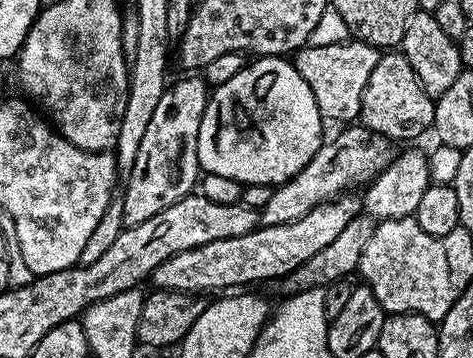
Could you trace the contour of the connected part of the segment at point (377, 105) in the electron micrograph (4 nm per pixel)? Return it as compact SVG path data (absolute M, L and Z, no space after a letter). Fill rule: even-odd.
M386 52L379 57L376 68L372 68L372 76L368 76L360 122L374 134L389 140L418 138L433 127L434 103L435 99L420 84L405 56L401 52Z

